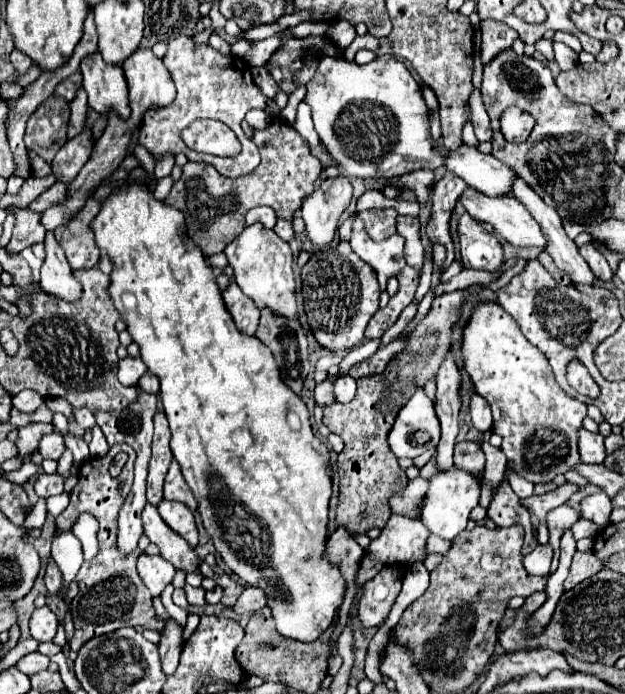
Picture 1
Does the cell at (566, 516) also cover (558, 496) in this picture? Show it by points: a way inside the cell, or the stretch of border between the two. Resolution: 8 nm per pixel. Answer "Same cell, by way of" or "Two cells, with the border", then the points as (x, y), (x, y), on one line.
Two cells, with the border (549, 544), (549, 531), (546, 523), (547, 514), (550, 511), (552, 511), (552, 509), (555, 509), (556, 507), (559, 507), (560, 505), (566, 503)

